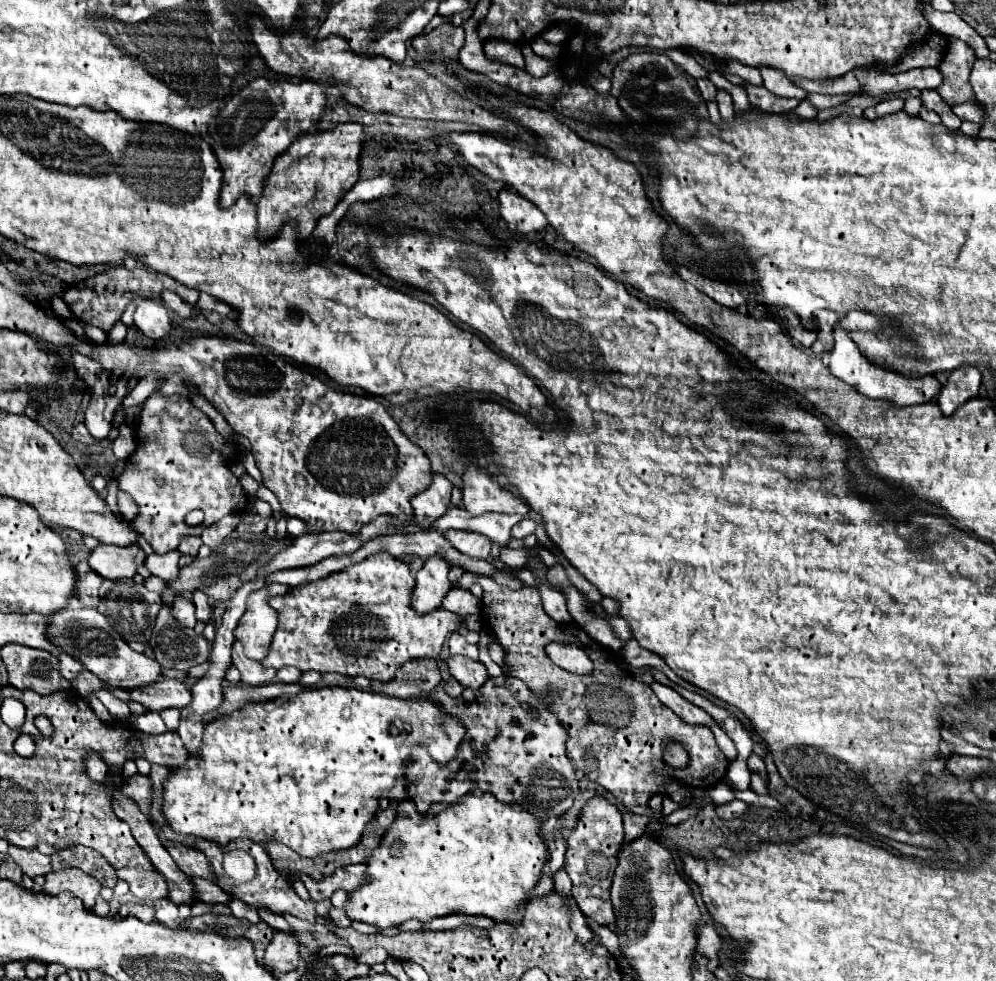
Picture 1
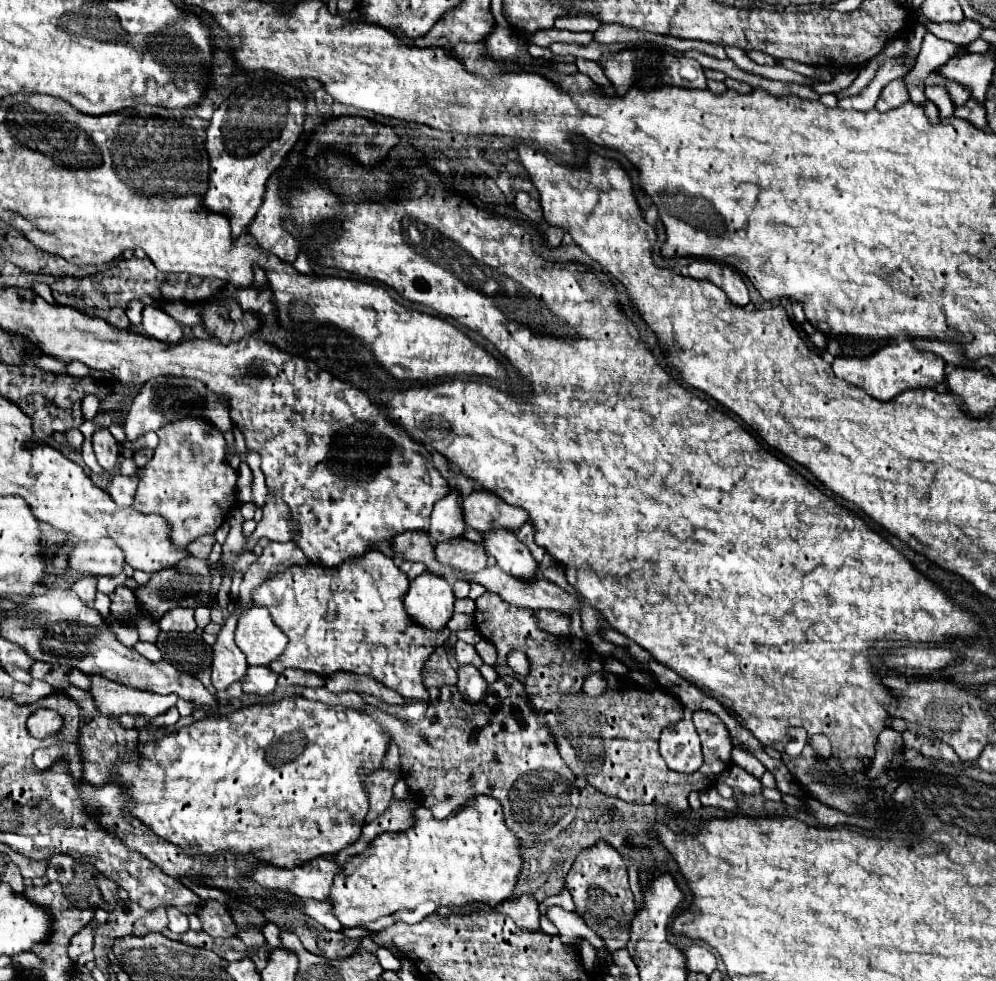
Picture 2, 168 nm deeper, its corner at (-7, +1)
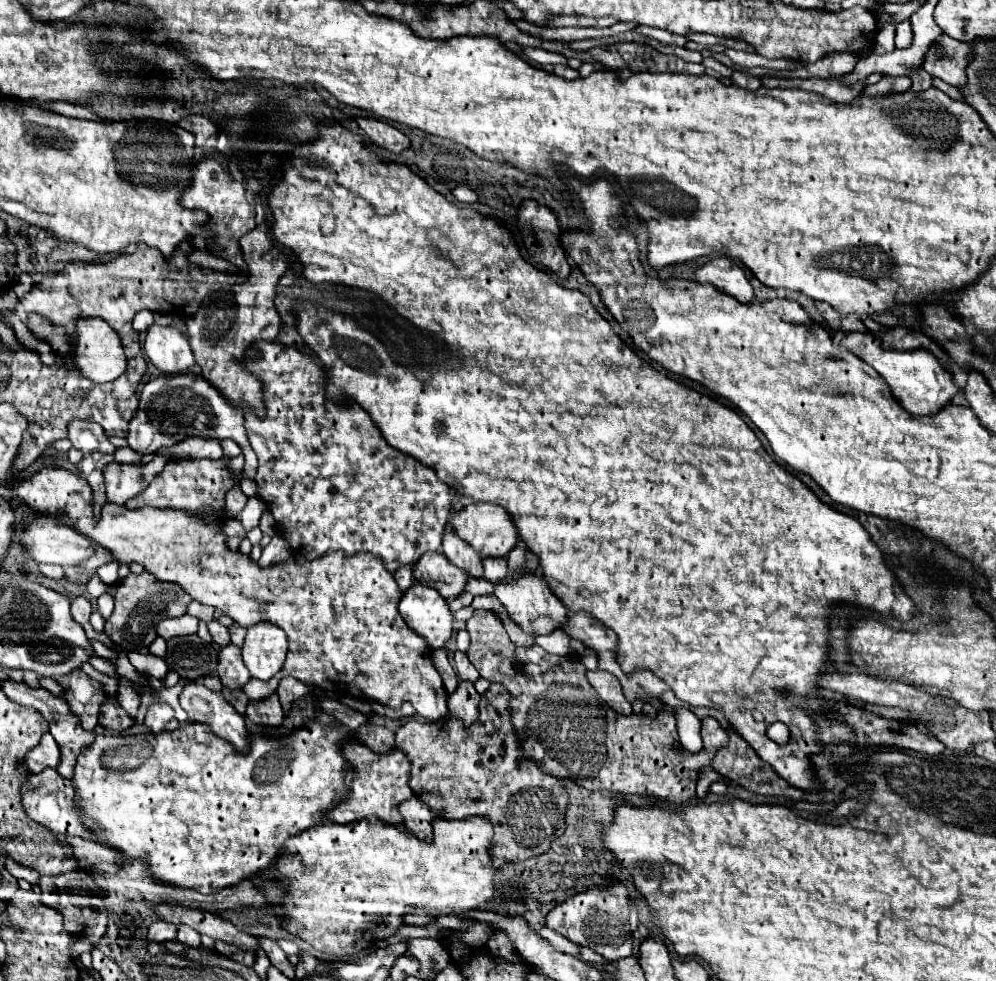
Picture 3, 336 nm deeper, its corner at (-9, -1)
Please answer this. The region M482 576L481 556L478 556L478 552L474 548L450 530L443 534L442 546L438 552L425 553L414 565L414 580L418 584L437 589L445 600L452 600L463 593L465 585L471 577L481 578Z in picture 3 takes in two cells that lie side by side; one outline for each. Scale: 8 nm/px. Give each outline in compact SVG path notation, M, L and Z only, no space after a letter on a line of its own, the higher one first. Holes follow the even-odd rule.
M448 530L443 534L442 546L439 551L445 555L446 560L457 565L457 568L465 569L470 578L483 576L481 556L478 556L478 552L462 541L454 532Z
M440 551L425 553L414 565L414 580L437 589L445 600L452 600L463 593L469 579L465 569L457 568Z

